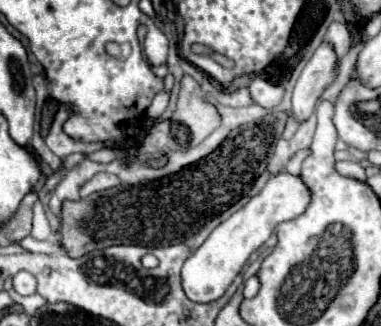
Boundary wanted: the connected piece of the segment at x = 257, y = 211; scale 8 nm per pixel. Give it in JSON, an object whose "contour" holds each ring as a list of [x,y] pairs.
{"contour":[[[290,173],[274,175],[256,197],[252,197],[240,211],[220,223],[210,233],[210,237],[186,259],[182,267],[182,289],[186,297],[196,303],[210,303],[220,299],[234,277],[242,271],[252,251],[256,251],[262,243],[270,239],[278,223],[296,219],[300,213],[304,213],[308,201],[310,191],[300,177],[294,177]]]}

